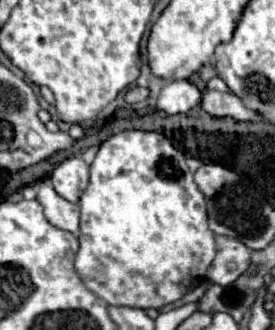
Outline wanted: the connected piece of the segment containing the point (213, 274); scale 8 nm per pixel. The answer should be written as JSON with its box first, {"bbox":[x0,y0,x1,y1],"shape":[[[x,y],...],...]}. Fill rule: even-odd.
{"bbox":[208,236,252,286],"shape":[[[216,236],[216,258],[208,268],[208,280],[220,286],[232,284],[238,276],[242,276],[250,266],[252,250],[242,242],[226,236]]]}

